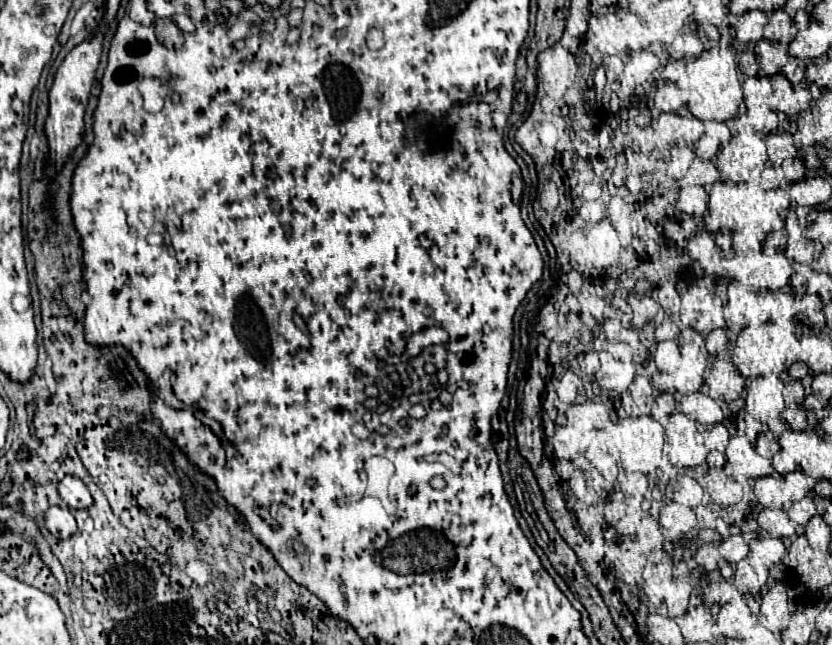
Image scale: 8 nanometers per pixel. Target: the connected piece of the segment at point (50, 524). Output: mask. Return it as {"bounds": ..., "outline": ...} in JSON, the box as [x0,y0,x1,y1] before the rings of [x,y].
{"bounds":[44,506,76,538],"outline":[[[60,506],[48,508],[44,512],[44,520],[46,520],[46,528],[56,538],[70,538],[76,532],[76,520],[66,508]]]}

